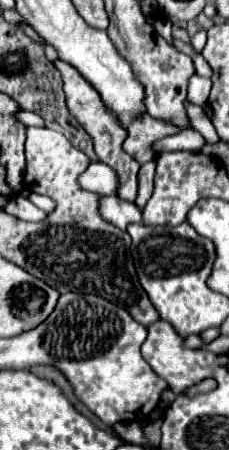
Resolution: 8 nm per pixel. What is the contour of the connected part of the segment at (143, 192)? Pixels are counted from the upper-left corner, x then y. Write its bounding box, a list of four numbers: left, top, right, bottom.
[135,160,156,208]

